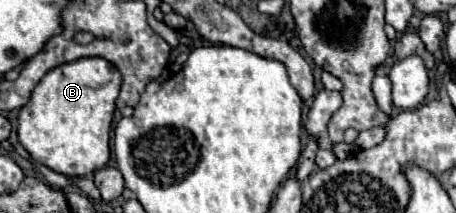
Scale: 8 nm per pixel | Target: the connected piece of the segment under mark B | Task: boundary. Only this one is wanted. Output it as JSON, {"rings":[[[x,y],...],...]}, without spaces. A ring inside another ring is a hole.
{"rings":[[[82,57],[50,69],[18,113],[18,141],[30,157],[66,177],[102,169],[110,159],[110,125],[122,75],[102,57]]]}

